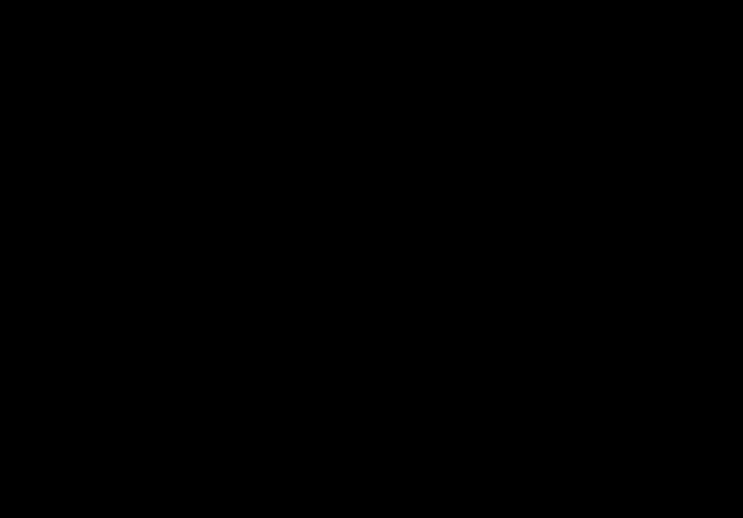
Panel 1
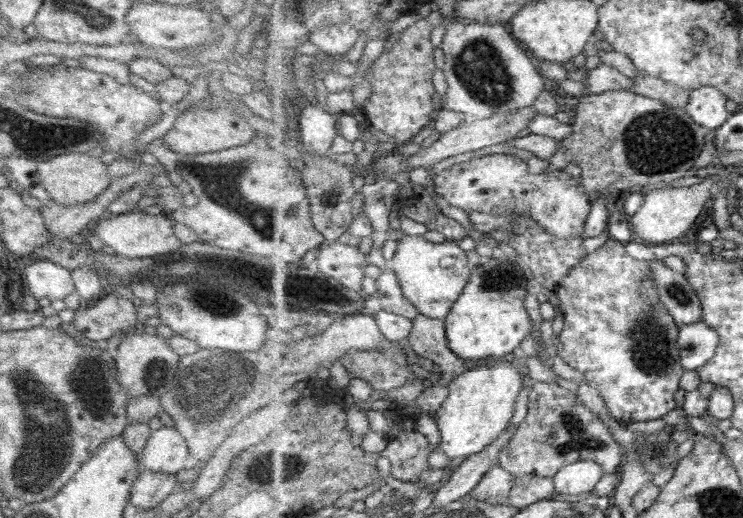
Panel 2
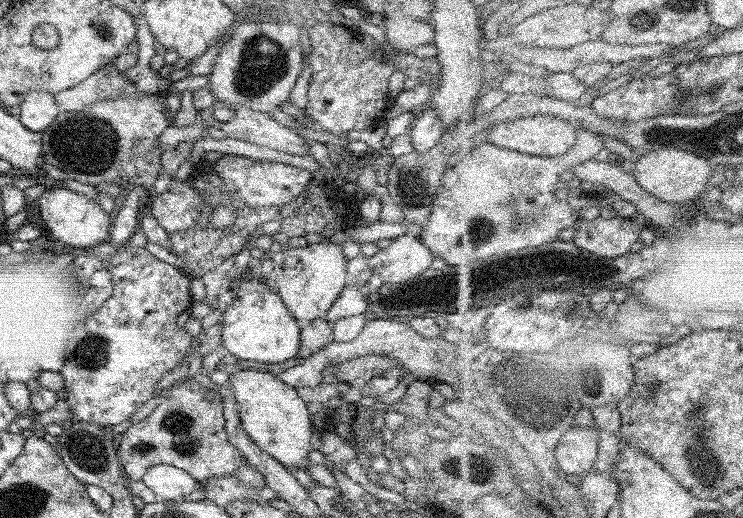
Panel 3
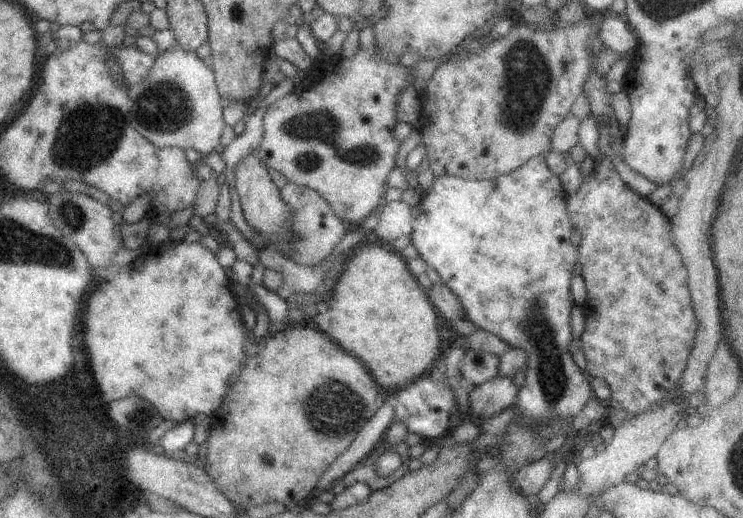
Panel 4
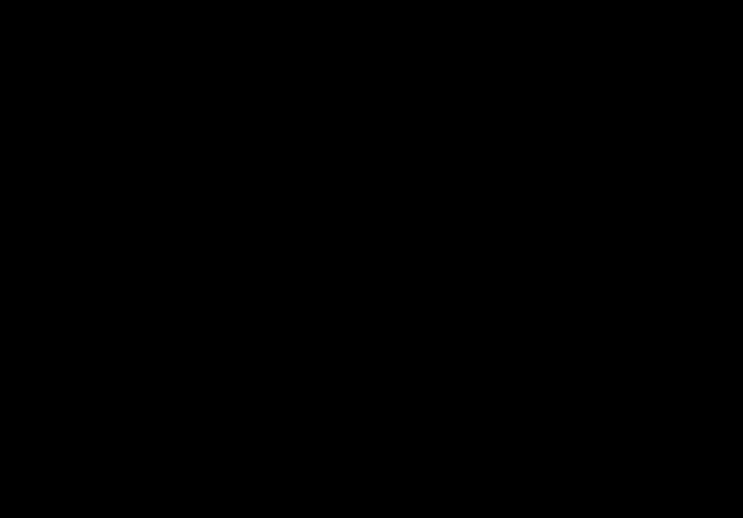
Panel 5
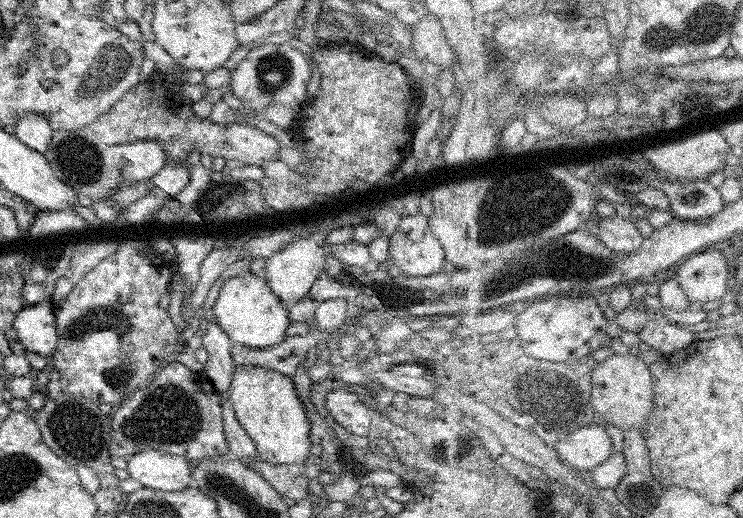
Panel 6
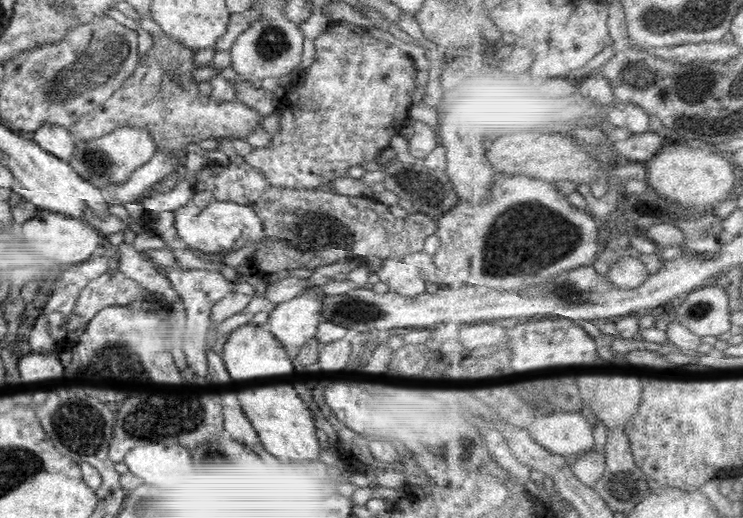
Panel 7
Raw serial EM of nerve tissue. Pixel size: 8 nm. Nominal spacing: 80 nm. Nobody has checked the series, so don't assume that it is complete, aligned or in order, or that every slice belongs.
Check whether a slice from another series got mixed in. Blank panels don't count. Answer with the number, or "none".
4

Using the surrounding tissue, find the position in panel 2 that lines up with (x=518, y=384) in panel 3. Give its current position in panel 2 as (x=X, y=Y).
(x=224, y=384)

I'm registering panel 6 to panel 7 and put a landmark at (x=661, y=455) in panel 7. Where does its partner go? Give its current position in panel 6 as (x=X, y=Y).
(x=681, y=466)

